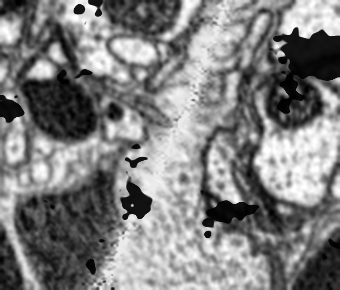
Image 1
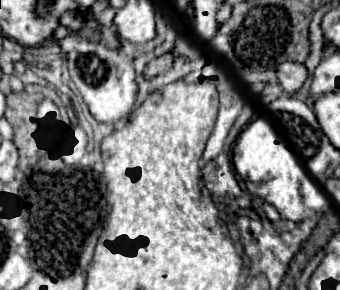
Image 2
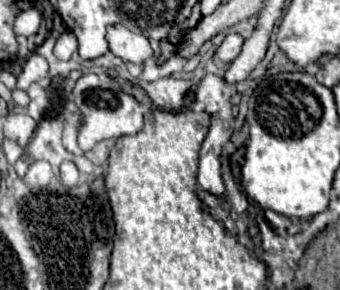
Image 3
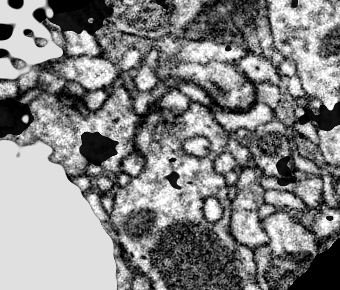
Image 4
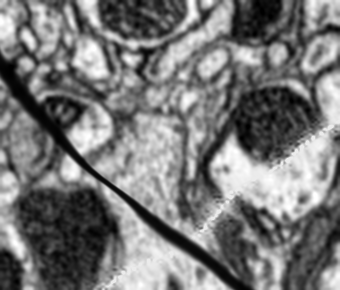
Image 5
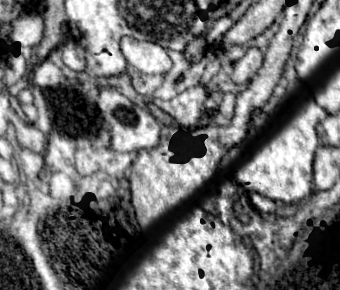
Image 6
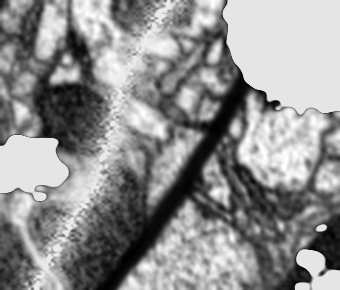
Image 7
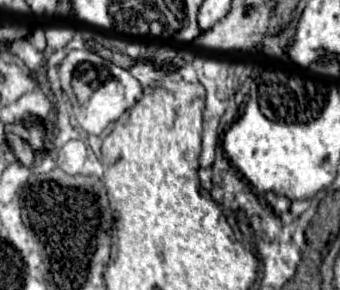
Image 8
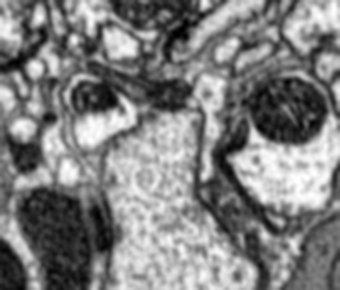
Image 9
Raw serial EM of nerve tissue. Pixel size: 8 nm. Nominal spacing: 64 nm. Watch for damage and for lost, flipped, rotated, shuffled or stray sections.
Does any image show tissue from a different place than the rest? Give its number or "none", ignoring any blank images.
4

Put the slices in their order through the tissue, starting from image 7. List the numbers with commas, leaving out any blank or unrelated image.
7, 1, 6, 3, 9, 8, 5, 2

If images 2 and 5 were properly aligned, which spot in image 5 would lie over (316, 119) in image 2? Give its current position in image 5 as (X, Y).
(311, 96)

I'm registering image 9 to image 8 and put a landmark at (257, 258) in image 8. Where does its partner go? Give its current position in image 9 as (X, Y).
(255, 266)

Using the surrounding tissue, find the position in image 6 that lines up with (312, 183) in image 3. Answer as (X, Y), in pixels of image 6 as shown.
(294, 166)

